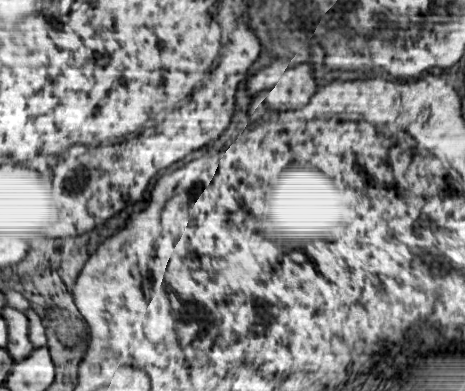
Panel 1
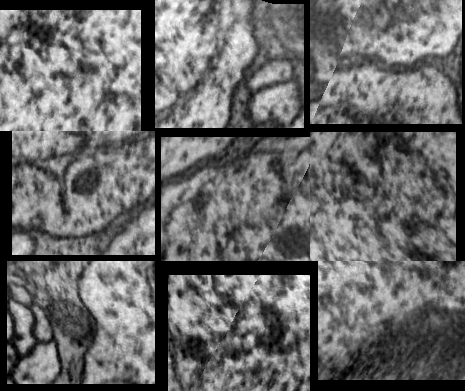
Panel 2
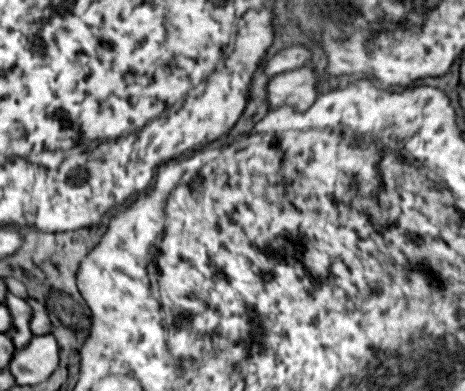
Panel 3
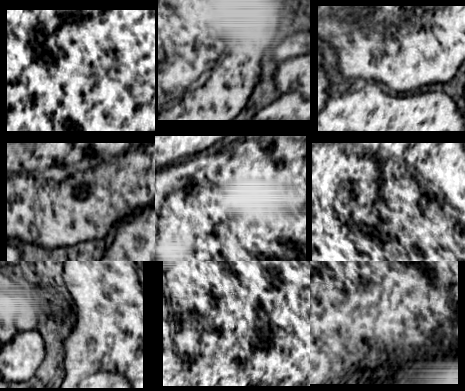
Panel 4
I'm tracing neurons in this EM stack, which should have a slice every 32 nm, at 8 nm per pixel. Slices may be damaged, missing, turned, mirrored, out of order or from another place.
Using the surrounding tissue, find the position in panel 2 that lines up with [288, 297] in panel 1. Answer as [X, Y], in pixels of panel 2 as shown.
[299, 307]

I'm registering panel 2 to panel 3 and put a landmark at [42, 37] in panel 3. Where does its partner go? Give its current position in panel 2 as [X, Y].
[22, 60]

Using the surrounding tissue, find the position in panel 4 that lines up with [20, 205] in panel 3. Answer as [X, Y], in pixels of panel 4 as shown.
[27, 218]

